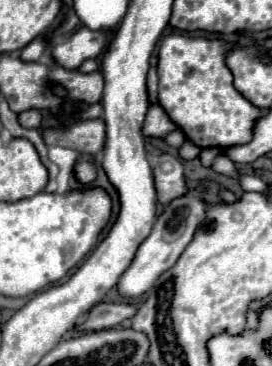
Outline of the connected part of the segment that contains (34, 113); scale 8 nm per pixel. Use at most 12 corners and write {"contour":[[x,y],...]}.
{"contour":[[37,109],[19,113],[23,127],[37,129],[41,113]]}

